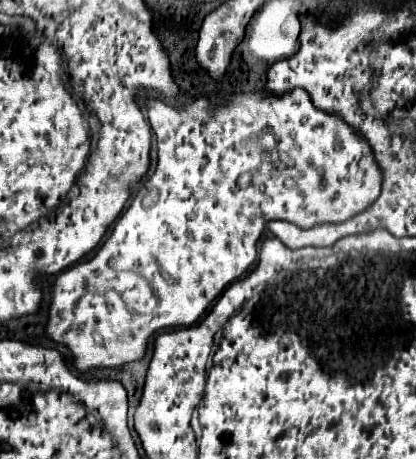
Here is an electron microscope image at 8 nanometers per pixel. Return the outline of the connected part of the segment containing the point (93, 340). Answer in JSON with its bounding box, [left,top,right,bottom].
[46,88,382,374]

